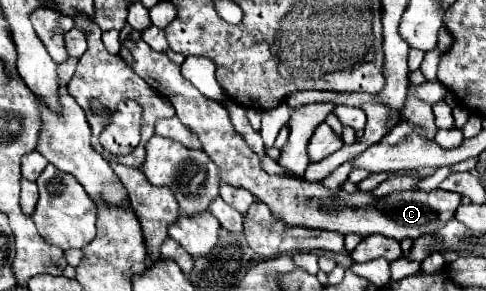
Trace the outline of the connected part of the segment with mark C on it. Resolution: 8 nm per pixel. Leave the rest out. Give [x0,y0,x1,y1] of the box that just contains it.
[127,41,461,241]

